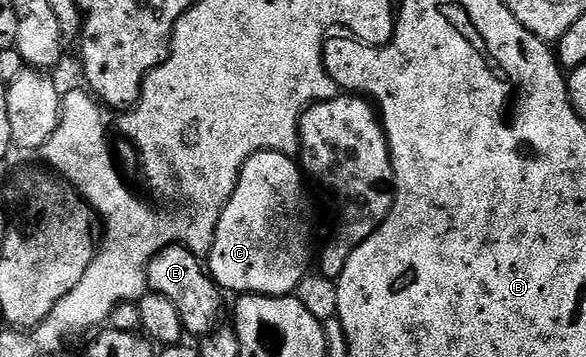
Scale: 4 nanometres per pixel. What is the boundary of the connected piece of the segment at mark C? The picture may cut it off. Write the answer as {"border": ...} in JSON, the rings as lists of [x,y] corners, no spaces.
{"border":[[[259,152],[244,163],[238,182],[234,186],[234,194],[226,202],[226,206],[218,218],[214,242],[206,257],[207,271],[225,293],[236,292],[235,294],[247,294],[249,296],[291,296],[305,276],[309,275],[308,263],[311,260],[313,263],[314,252],[312,256],[312,220],[308,217],[308,192],[304,189],[304,180],[306,184],[306,176],[301,165],[293,157],[281,152]]]}

